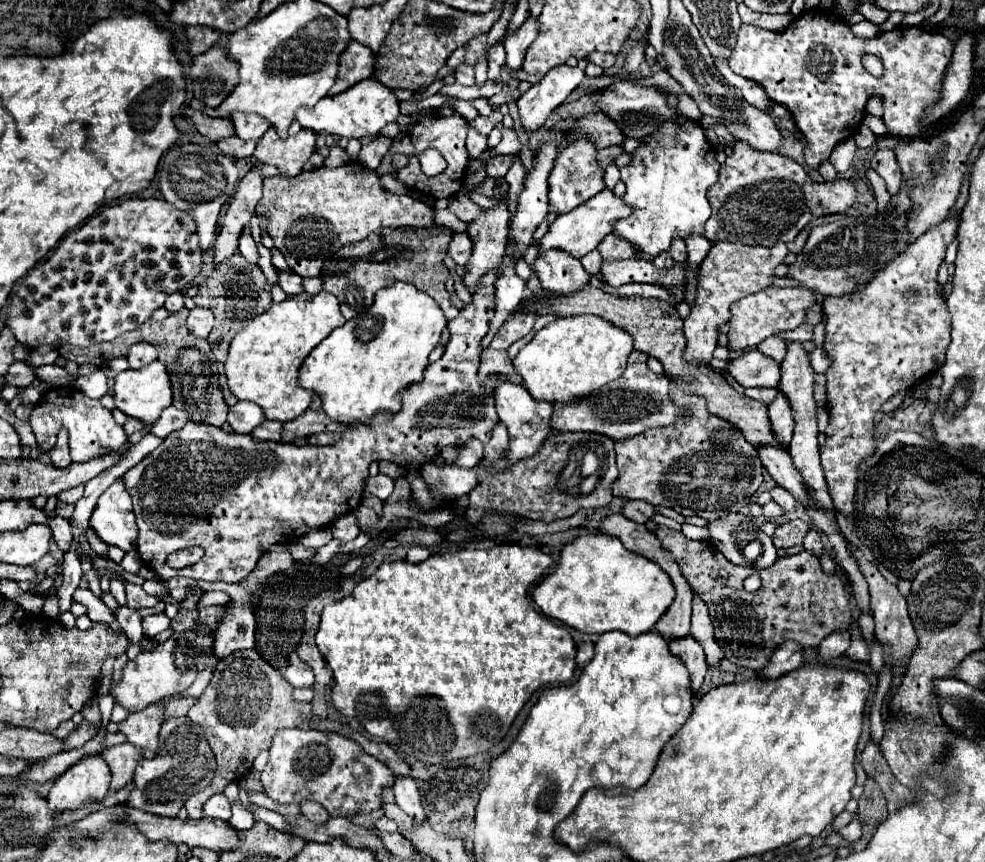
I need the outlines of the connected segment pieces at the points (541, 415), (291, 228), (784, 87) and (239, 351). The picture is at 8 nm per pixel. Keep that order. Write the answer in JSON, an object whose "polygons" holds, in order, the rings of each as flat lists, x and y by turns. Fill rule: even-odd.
{"polygons":[[[495,380,495,408,499,414,499,420,507,426,511,442,507,452,507,462,517,462,521,458,533,456,541,442,551,434,549,428,549,414,551,414,551,402,535,400,525,386,507,382,507,380]],[[357,162,333,170,323,166,301,172,295,178,265,178,257,214,269,218,269,236,283,252,289,268,303,278,319,276,321,264,329,260,331,254,349,242,365,240,381,226,427,228,435,224,431,206,411,196,397,196,383,190,377,174]],[[811,8,803,12,799,18,795,18,783,32,772,32,763,30,753,24,743,24,739,34,737,34,737,46,733,52,733,58,729,60,729,66,735,74,741,74,747,80,753,80,761,84,769,98,777,104,783,104,789,112,791,118,795,120,797,130,805,136,805,164,813,170,819,170,819,166,829,160,831,150,835,144,851,138,857,130,857,126,863,120,863,112,867,106,869,96,883,96,883,121,889,136,893,138,915,138,921,132,925,132,925,112,927,108,933,108,939,98,941,98,941,80,943,72,951,60,953,54,953,44,947,36,939,32,929,32,925,28,915,28,915,26,905,26,905,28,895,28,891,32,881,32,875,38,857,38,849,30,847,22,837,16,831,10,825,8],[863,54,875,54,883,60,883,76,873,78,861,64]],[[325,290,319,294,303,292,273,304,267,312,251,320,231,342,225,362,231,392,239,400,259,404,269,420,289,422,291,418,297,418,315,396,313,390,307,390,299,384,299,368,309,352,325,336,329,336,333,328,345,322,337,298]]]}

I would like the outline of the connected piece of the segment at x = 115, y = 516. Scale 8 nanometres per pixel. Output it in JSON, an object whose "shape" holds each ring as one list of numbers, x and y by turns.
{"shape":[[117,478,97,500,97,506,91,514,89,526,95,528,97,536,115,544,121,550,129,552,137,546,137,524,135,514,131,510,131,496,125,490,121,478]]}

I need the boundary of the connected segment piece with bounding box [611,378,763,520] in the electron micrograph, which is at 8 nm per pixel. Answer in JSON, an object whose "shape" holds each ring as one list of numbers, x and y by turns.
{"shape":[[673,378,669,396,679,408,687,410,689,416,679,418,671,426,649,428,643,434,615,442,619,476,611,484,613,496,645,500,673,508,683,516,701,516,705,520,721,518,745,506,763,482,757,448,749,446,741,430,731,422,711,414,703,396,685,394]]}

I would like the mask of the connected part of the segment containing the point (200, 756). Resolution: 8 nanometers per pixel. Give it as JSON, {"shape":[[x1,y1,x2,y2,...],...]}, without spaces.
{"shape":[[187,716,165,720,159,732,159,742,163,742,163,746,159,746,157,756,153,760,139,762,127,804,157,816,173,818,189,796,201,792,211,784,215,774,215,758,201,726,191,722]]}

